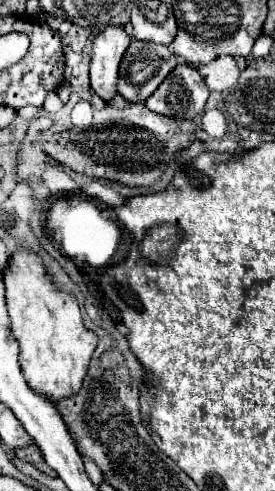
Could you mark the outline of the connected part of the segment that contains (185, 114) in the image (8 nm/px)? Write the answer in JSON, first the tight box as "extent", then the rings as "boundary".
{"extent":[146,63,208,119],"boundary":[[[182,63],[146,99],[146,107],[166,117],[194,119],[204,111],[206,99],[208,87],[204,79],[194,67],[186,67],[186,63]]]}

